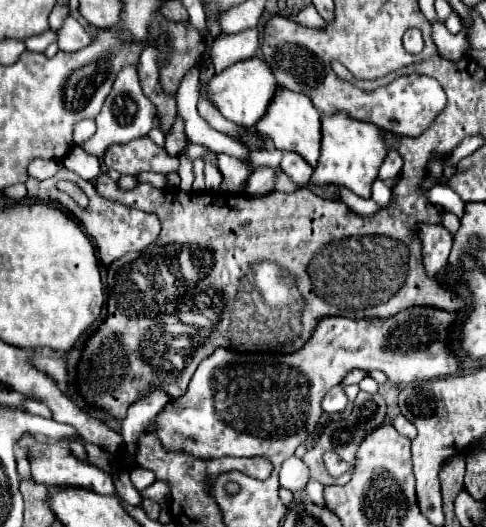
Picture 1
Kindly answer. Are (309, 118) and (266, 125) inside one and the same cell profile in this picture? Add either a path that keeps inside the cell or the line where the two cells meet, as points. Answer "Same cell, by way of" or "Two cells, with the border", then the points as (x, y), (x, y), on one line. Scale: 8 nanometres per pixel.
Same cell, by way of (306, 124), (270, 121)

